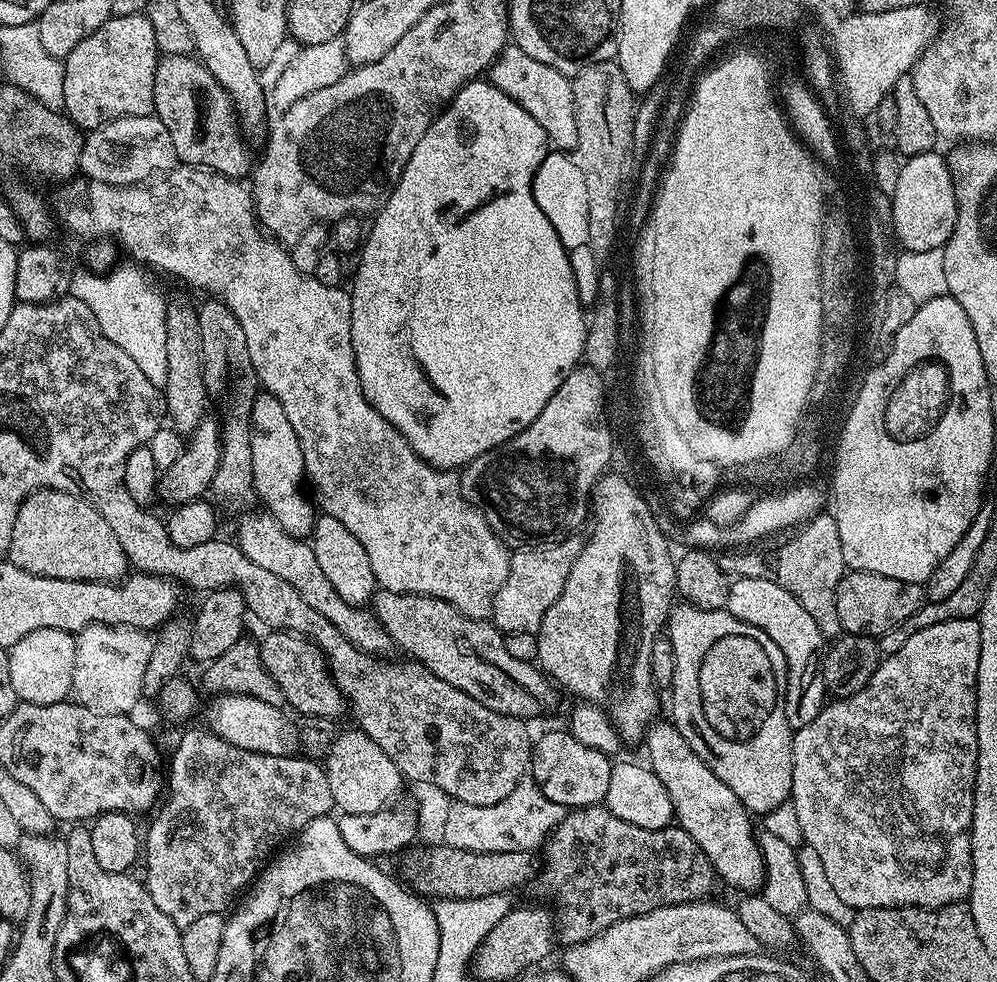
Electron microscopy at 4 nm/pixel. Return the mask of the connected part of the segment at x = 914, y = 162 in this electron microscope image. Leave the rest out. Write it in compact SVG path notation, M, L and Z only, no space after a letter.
M933 150L931 152L923 152L917 156L907 157L900 164L900 173L898 174L898 182L891 185L890 195L892 201L892 231L895 239L898 241L899 247L905 252L917 252L918 250L934 250L935 248L943 249L944 245L948 243L950 234L954 234L954 224L958 218L958 202L956 201L956 182L952 174L952 169L949 168L947 159L942 155L939 156L939 151Z

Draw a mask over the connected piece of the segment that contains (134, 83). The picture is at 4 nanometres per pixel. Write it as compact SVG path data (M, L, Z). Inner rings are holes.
M147 15L138 16L111 16L106 23L98 26L98 30L94 30L94 34L90 34L88 38L82 38L82 42L78 42L78 46L74 46L74 50L70 50L68 56L63 57L65 68L65 77L63 79L63 97L65 99L63 111L69 120L81 130L91 130L93 128L101 128L103 124L109 124L111 120L117 120L123 116L150 116L154 112L154 70L158 53L156 51L156 43L154 42L154 26L150 26Z

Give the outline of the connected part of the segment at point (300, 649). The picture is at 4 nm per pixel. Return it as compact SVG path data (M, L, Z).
M272 630L265 640L259 641L260 666L270 674L273 684L280 687L280 696L288 699L289 709L297 708L301 717L321 716L322 718L340 718L345 715L346 701L339 686L332 681L328 662L319 648L306 636L296 632Z

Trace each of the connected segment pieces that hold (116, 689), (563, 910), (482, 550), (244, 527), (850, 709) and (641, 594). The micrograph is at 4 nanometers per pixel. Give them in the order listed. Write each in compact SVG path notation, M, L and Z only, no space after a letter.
M92 624L82 629L75 637L77 650L77 664L74 666L72 692L75 699L82 706L102 714L118 714L119 716L131 713L132 707L143 697L143 679L146 675L146 666L150 661L153 641L149 633L142 628L127 628L121 624Z
M593 806L590 808L574 808L567 813L564 820L551 833L549 833L542 845L544 860L542 856L542 880L544 876L544 888L550 895L556 899L556 908L554 907L554 923L556 926L556 935L561 945L581 944L614 926L614 922L622 922L626 918L634 918L638 914L650 914L650 910L658 910L662 906L674 906L675 904L685 904L691 900L703 900L713 895L718 877L710 858L702 852L702 846L686 834L679 826L669 826L662 829L642 829L640 826L634 826L633 823L624 822L617 815L612 814L605 806Z
M177 166L147 182L138 184L107 184L88 180L88 201L83 204L80 200L64 200L54 208L54 216L60 220L76 236L81 236L84 242L95 242L101 238L115 238L133 256L135 263L140 266L150 264L162 272L169 272L196 288L205 288L208 294L215 299L223 301L234 310L234 318L246 333L246 350L250 354L250 362L256 371L263 391L274 394L278 402L282 402L282 410L286 410L286 418L290 418L290 426L294 426L294 434L298 434L298 442L302 446L304 455L304 474L307 487L314 497L314 504L323 515L338 518L358 542L362 542L362 550L370 557L370 566L374 569L374 578L377 585L386 592L413 592L415 596L433 596L452 604L464 616L475 620L488 620L492 615L492 600L502 590L502 582L506 582L506 574L510 570L510 548L505 541L497 536L496 532L486 522L486 518L475 506L469 502L460 489L460 477L455 471L441 470L432 464L426 463L420 455L412 449L410 442L400 431L390 424L370 404L366 394L362 392L362 382L358 378L354 346L350 326L352 325L352 297L347 287L322 286L315 278L309 278L300 273L289 256L289 249L281 246L275 239L266 238L262 231L260 221L256 218L256 208L252 205L252 194L247 187L244 188L239 179L223 176L217 172L209 172L207 168L195 166Z
M248 510L237 515L240 517L236 520L234 543L240 547L242 554L246 554L246 558L250 558L250 562L270 570L270 574L278 574L278 578L290 582L290 586L294 586L294 590L298 590L298 594L302 594L302 598L306 598L309 606L314 606L314 610L318 610L318 614L322 614L322 618L330 618L330 622L334 622L334 626L338 626L338 630L342 630L342 634L348 641L361 648L363 652L384 654L380 652L393 651L392 640L379 620L376 619L375 611L346 602L346 598L342 598L342 594L338 594L338 590L334 590L330 578L326 578L317 556L314 555L311 543L307 539L299 540L286 534L286 530L282 530L282 526L266 510L256 511Z
M947 620L926 630L918 630L906 638L906 646L898 654L881 659L874 678L858 694L833 699L814 722L795 729L792 734L792 794L790 802L798 810L804 844L813 847L822 858L827 879L838 897L847 906L862 908L941 908L947 904L967 901L972 895L972 815L974 814L974 786L978 762L978 734L976 733L976 679L980 657L980 621Z
M612 475L601 476L592 491L590 516L593 521L596 519L596 525L592 528L592 537L583 541L562 594L542 618L542 626L536 633L536 660L561 689L569 688L574 695L580 696L576 698L601 708L612 719L621 741L640 742L660 708L660 700L656 697L658 685L652 681L650 670L650 650L657 635L667 625L668 613L674 607L676 560L665 553L660 534L649 519L648 509L632 492L627 475Z

